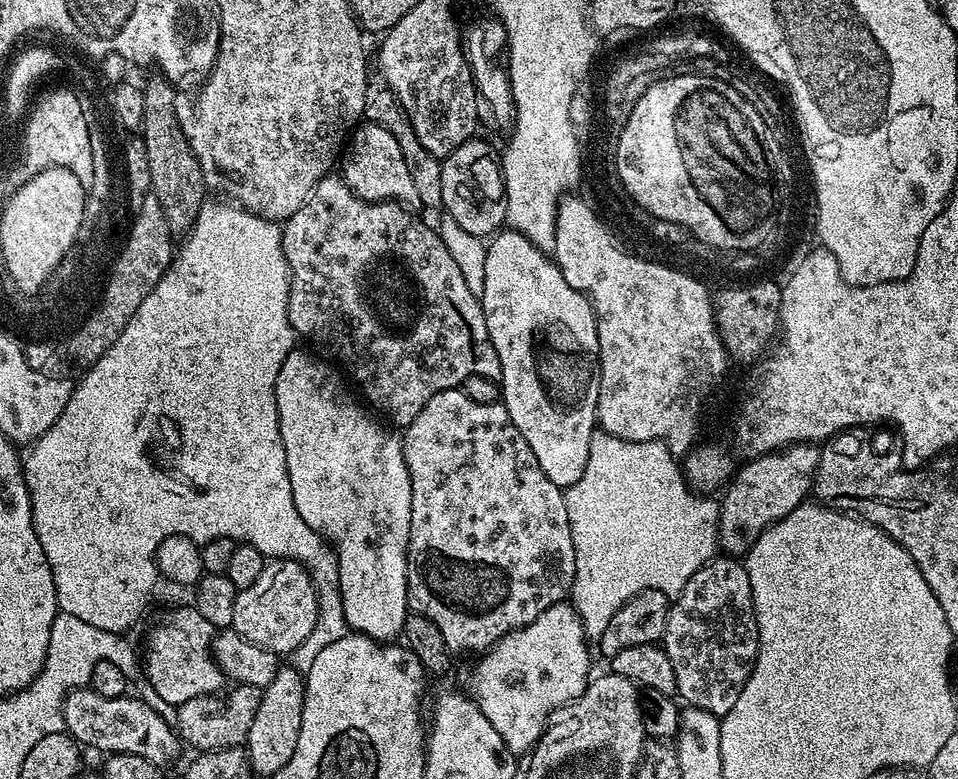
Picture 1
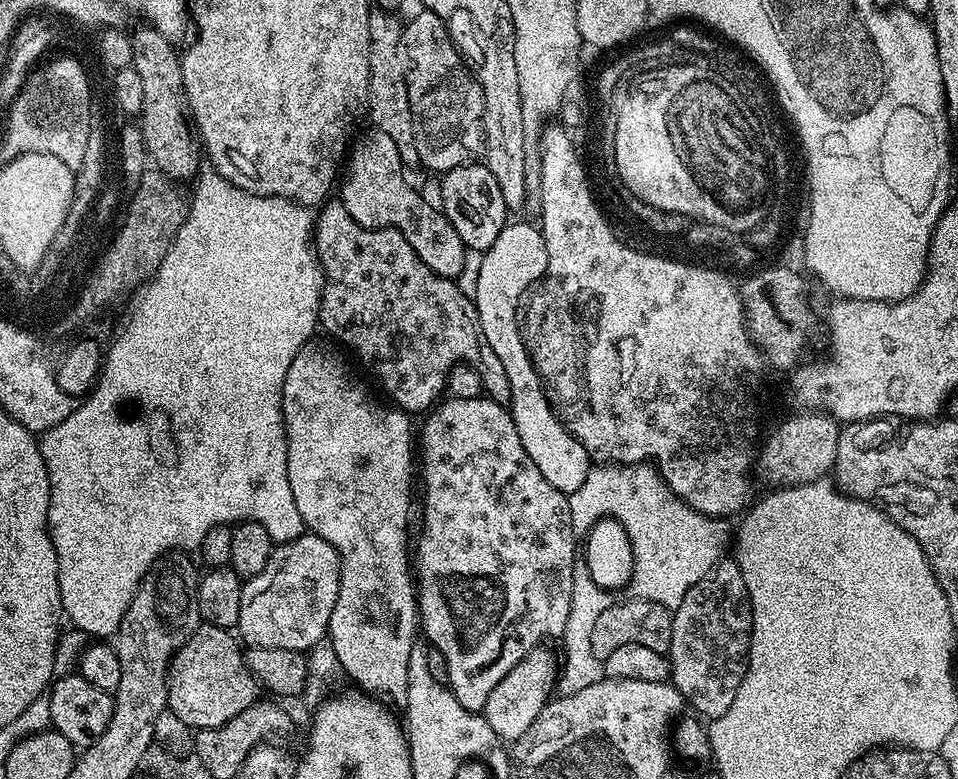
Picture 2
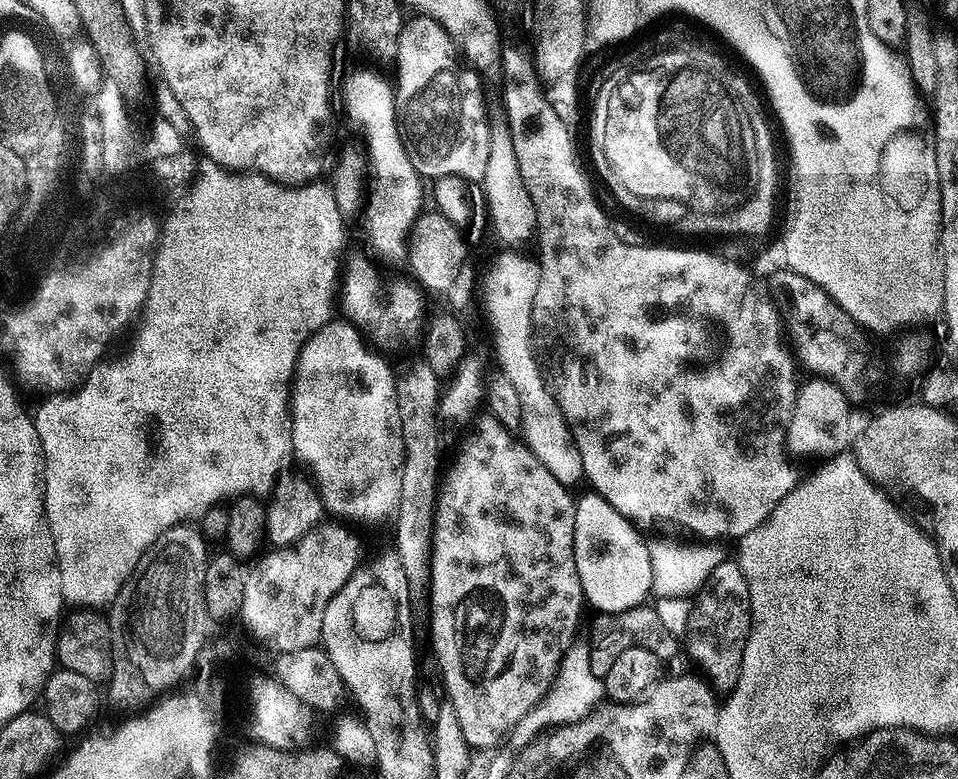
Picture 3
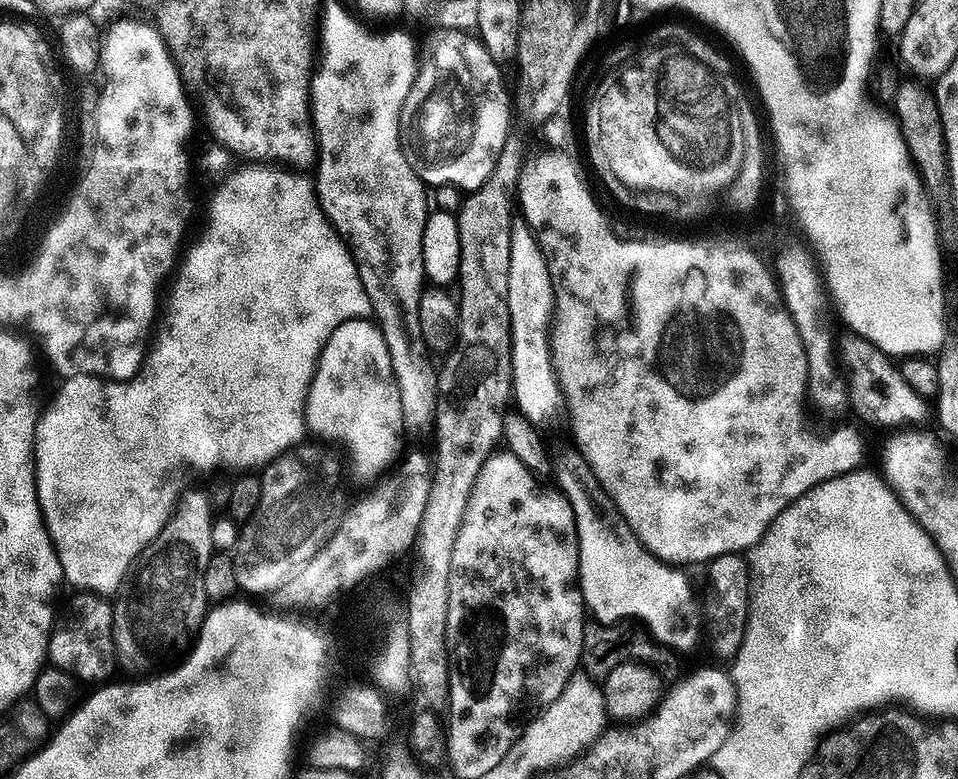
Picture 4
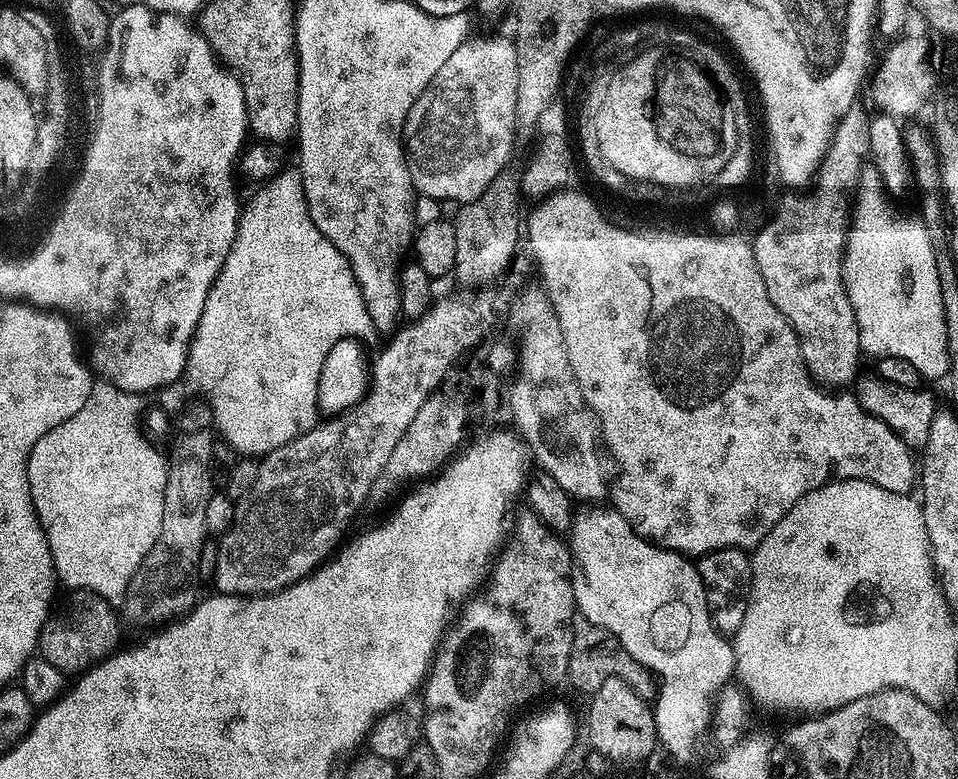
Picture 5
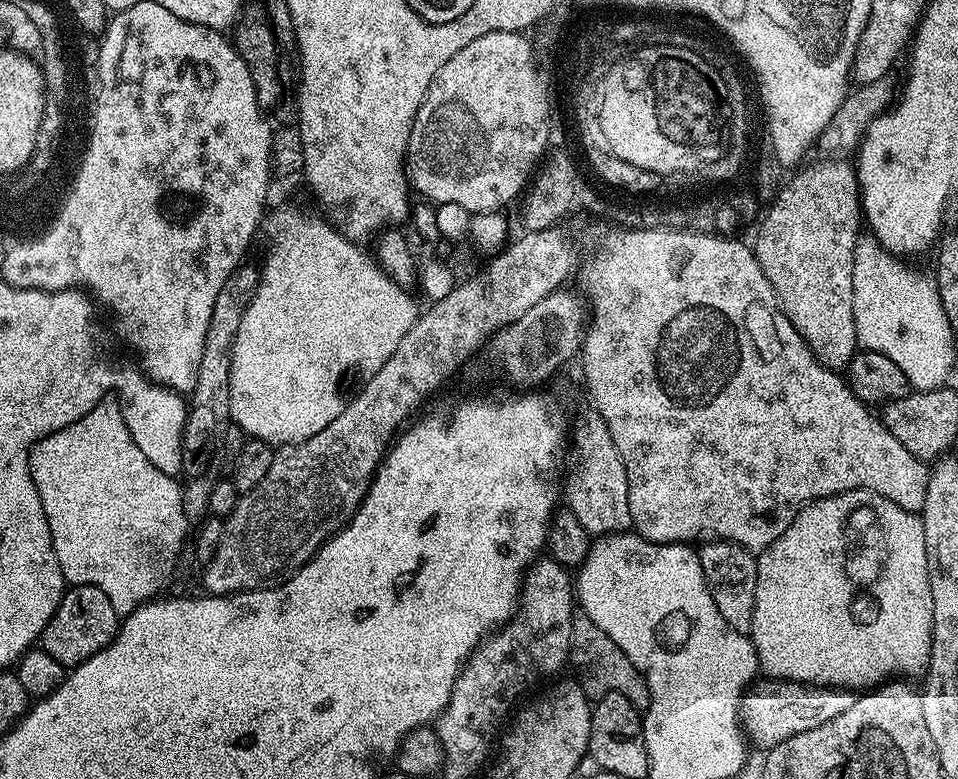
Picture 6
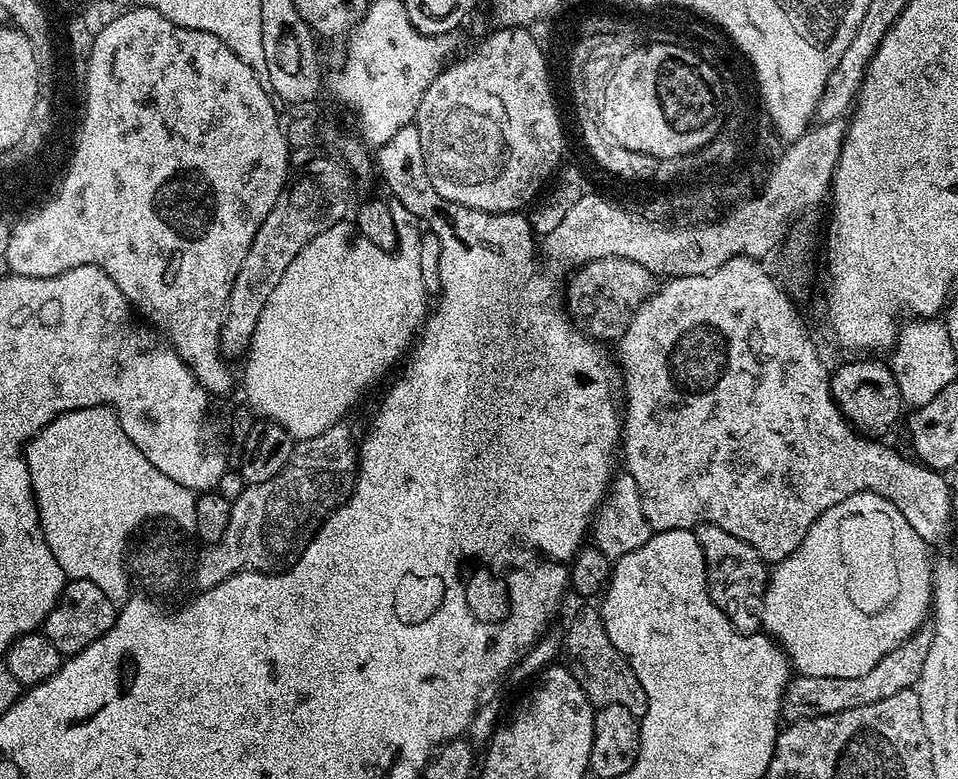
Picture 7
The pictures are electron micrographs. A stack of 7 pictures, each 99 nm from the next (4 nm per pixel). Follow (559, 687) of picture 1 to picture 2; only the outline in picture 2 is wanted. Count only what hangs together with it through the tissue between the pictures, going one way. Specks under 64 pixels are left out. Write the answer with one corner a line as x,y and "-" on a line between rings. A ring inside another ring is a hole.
548,646
538,647
526,654
526,658
522,658
522,662
518,662
518,666
514,666
514,670
510,670
510,674
506,674
506,678
502,678
498,686
494,686
484,707
490,726
499,734
501,740
515,742
522,738
522,734
526,734
526,730
530,730
534,718
538,718
538,714
548,705
549,700
553,699
557,688
557,653
555,656

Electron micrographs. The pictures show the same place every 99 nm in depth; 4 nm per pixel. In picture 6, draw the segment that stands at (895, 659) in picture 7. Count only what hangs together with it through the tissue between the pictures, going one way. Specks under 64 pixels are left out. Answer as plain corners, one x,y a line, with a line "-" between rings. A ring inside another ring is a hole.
776,680
764,684
760,689
749,690
740,700
740,727
745,737
761,750
767,750
786,742
794,734
803,734
805,730
814,730
814,726
823,726
830,718
838,718
854,706
858,698
855,691
846,688
829,688
819,684
801,684
799,680

